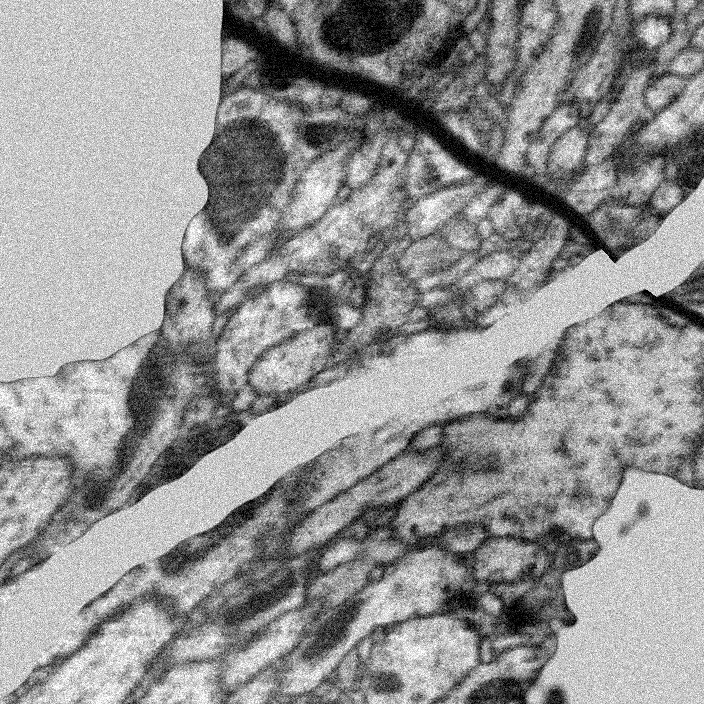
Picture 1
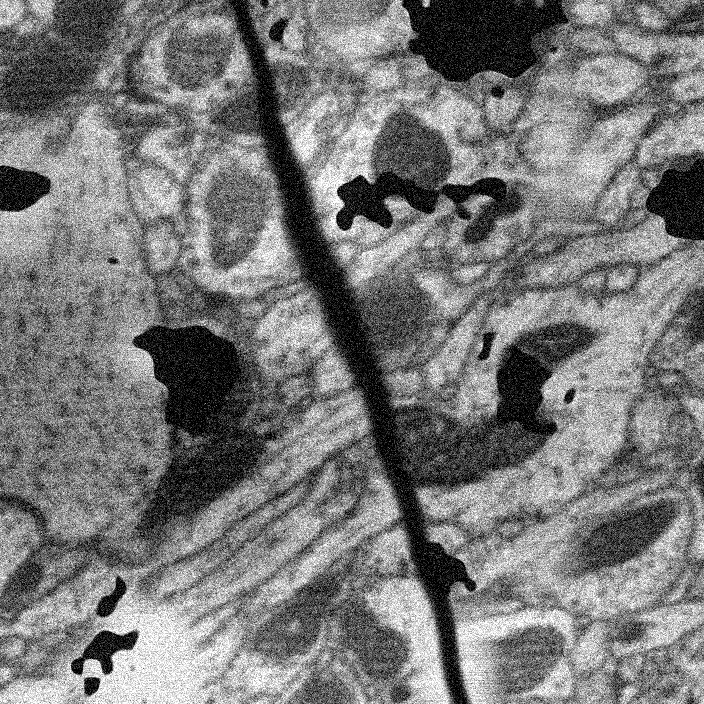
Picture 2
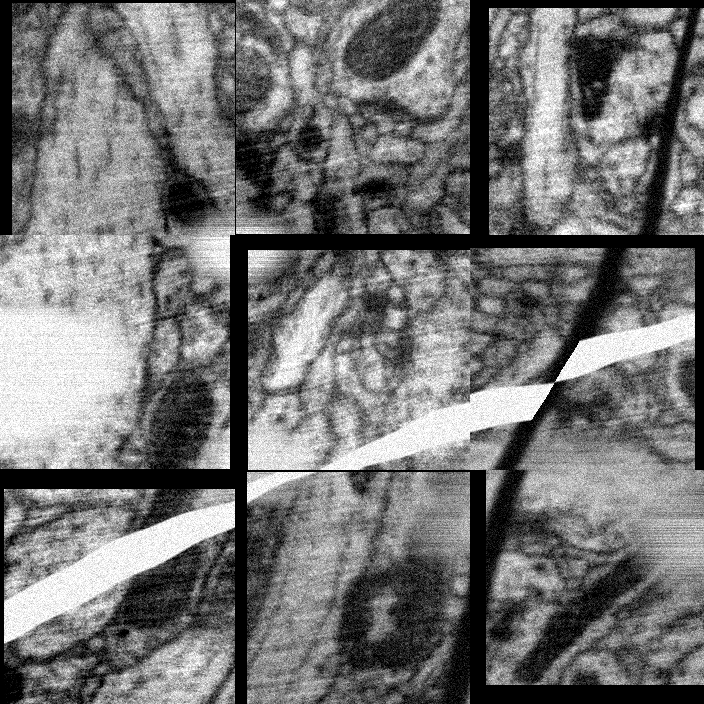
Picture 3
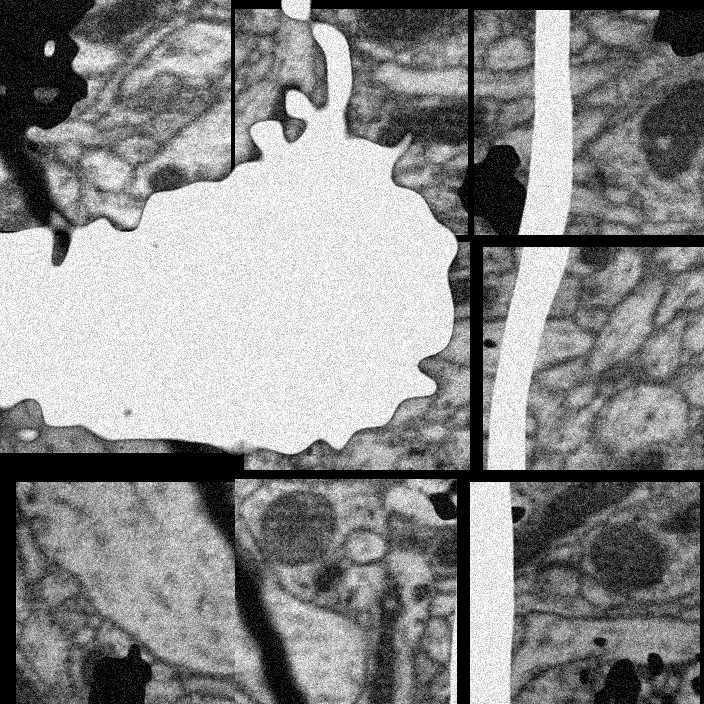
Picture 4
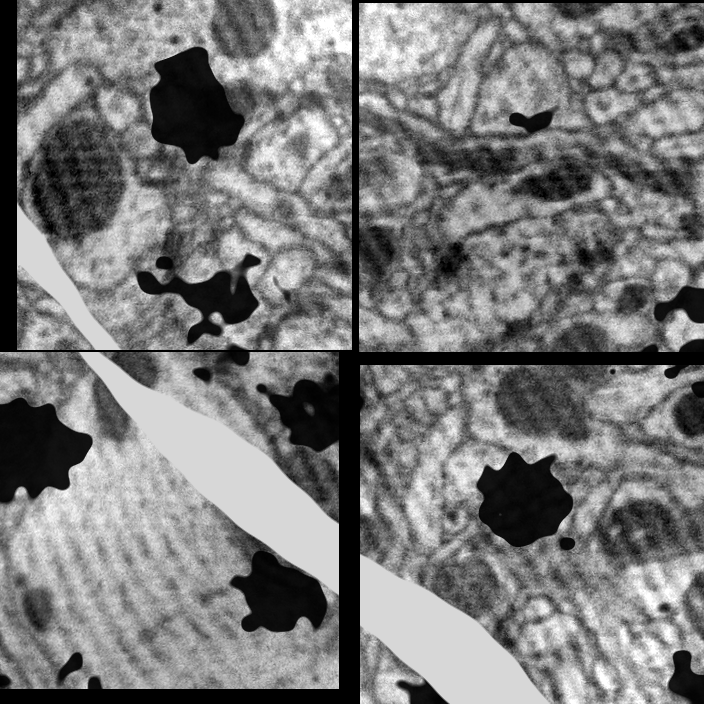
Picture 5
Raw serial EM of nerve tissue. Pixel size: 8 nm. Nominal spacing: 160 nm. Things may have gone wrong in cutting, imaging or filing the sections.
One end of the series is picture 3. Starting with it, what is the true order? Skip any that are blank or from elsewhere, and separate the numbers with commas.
3, 1, 2, 5, 4

